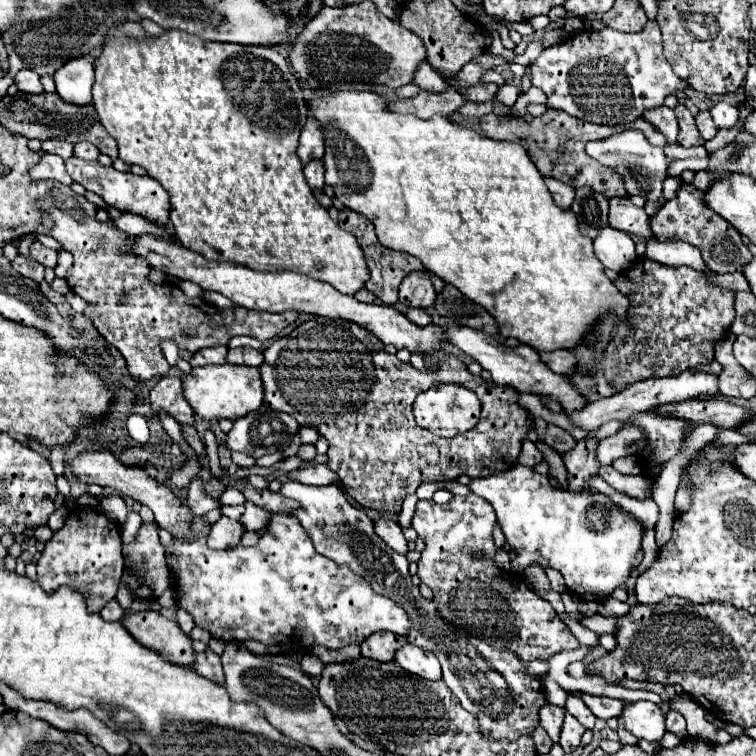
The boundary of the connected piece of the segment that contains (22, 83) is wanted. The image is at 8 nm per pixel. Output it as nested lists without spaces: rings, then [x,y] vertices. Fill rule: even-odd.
[[[28,68],[20,70],[16,74],[14,82],[16,82],[16,86],[18,86],[20,92],[26,92],[26,94],[42,94],[44,92],[44,88],[40,84],[40,76],[36,72],[28,70]]]

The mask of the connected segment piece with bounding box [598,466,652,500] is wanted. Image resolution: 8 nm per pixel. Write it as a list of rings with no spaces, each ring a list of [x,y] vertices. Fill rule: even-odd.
[[[600,466],[598,476],[608,482],[616,492],[626,494],[630,498],[638,498],[638,500],[648,500],[652,498],[650,490],[648,490],[648,478],[644,478],[642,474],[638,476],[624,476],[620,472],[616,472],[612,466]]]

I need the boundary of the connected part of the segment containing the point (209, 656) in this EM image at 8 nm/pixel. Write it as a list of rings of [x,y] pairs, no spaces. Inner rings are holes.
[[[206,650],[204,654],[194,654],[194,670],[212,682],[224,682],[220,656],[212,650]]]

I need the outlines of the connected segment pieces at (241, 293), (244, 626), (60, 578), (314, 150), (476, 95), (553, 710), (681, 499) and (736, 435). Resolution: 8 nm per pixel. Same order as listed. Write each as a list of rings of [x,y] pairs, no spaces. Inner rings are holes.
[[[152,234],[138,236],[132,252],[146,258],[148,264],[156,270],[172,274],[180,280],[190,280],[204,290],[220,292],[226,298],[230,298],[234,304],[250,308],[250,310],[266,310],[266,312],[298,310],[298,312],[308,312],[308,314],[326,316],[326,318],[344,318],[348,322],[356,322],[356,324],[364,326],[374,336],[378,336],[384,344],[394,344],[396,348],[408,348],[410,352],[414,352],[414,350],[420,350],[420,352],[442,350],[444,338],[436,326],[432,326],[432,324],[428,324],[424,328],[414,326],[412,322],[408,322],[408,318],[402,312],[398,312],[392,306],[358,302],[354,296],[344,296],[334,286],[320,282],[320,280],[314,280],[314,278],[308,278],[298,272],[288,272],[288,270],[284,270],[284,272],[256,272],[256,270],[250,270],[242,264],[210,262],[210,260],[202,258],[198,252],[192,252],[176,242],[166,242],[158,236],[152,236]]]
[[[192,512],[192,538],[172,536],[172,552],[166,552],[166,562],[174,578],[176,606],[184,608],[194,618],[194,624],[208,630],[214,638],[238,644],[256,640],[264,646],[298,642],[306,650],[310,650],[314,644],[320,644],[338,650],[352,642],[360,644],[378,630],[390,630],[394,634],[406,636],[408,628],[412,628],[412,620],[408,618],[406,610],[392,602],[392,598],[376,594],[370,584],[356,576],[350,568],[340,568],[336,562],[318,554],[296,518],[288,514],[274,514],[260,542],[254,548],[242,548],[242,552],[212,550],[206,542],[208,524],[204,524],[204,520],[204,516],[196,516]]]
[[[72,508],[66,524],[46,542],[38,560],[38,580],[46,592],[56,590],[60,584],[74,586],[84,594],[88,610],[92,612],[100,612],[104,604],[116,596],[122,572],[124,558],[118,526],[90,508]]]
[[[312,116],[308,118],[308,122],[302,128],[298,156],[300,156],[300,162],[304,166],[312,160],[322,160],[322,156],[324,156],[324,138],[322,138],[322,132]]]
[[[480,82],[480,84],[476,84],[476,86],[470,86],[470,88],[466,90],[466,96],[468,96],[470,102],[486,102],[486,100],[490,100],[490,98],[496,94],[496,90],[498,90],[496,84]]]
[[[544,704],[540,708],[540,724],[550,734],[550,738],[554,742],[558,742],[558,734],[560,734],[560,728],[562,728],[564,714],[566,714],[566,710],[560,708],[560,706],[554,706],[554,704]]]
[[[682,486],[682,488],[678,488],[678,492],[676,492],[676,502],[674,502],[676,510],[688,510],[688,508],[690,508],[690,490],[692,490],[692,486]]]
[[[732,428],[732,430],[720,430],[720,434],[714,442],[718,442],[722,446],[722,444],[746,444],[746,442],[752,442],[752,440],[744,438],[744,434],[740,434],[736,428]]]

